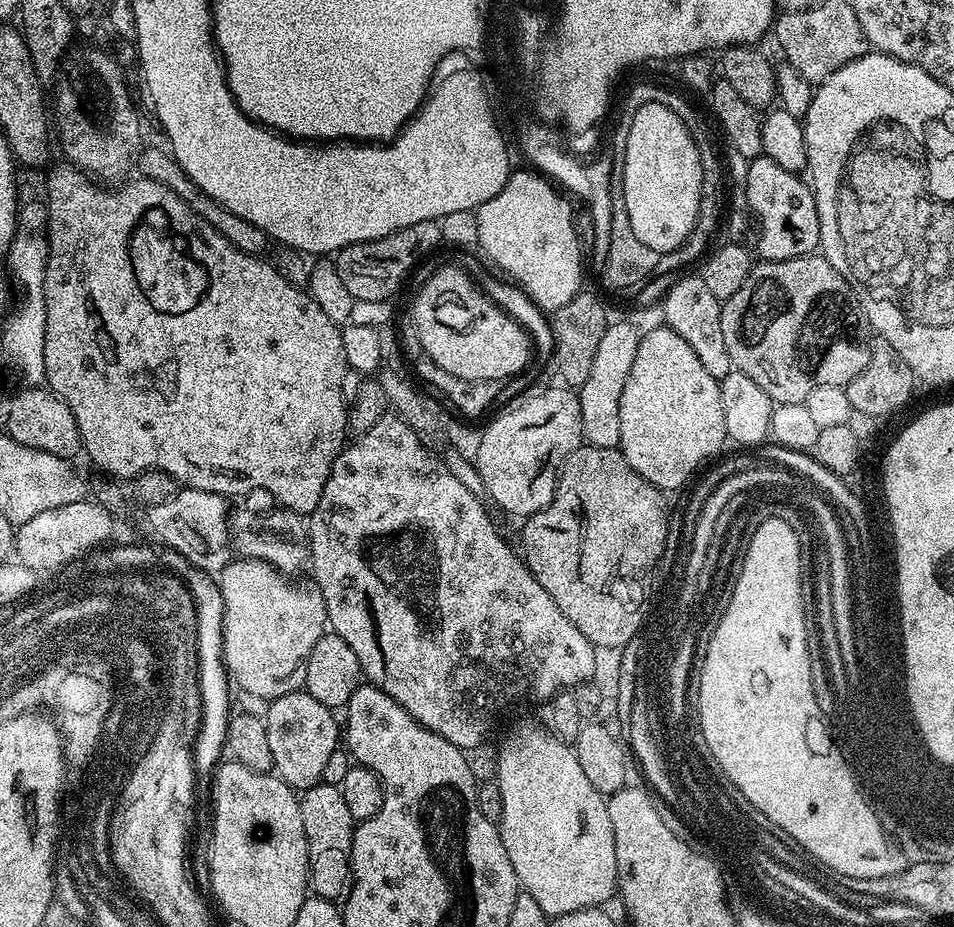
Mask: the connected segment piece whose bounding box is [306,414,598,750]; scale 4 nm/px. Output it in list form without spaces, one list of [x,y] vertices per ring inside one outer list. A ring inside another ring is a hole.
[[[389,414],[383,416],[378,422],[374,422],[374,426],[370,426],[370,430],[366,430],[366,434],[355,437],[351,443],[341,448],[336,456],[336,461],[332,463],[330,474],[326,478],[322,498],[318,498],[318,506],[306,520],[310,568],[312,564],[313,578],[311,577],[311,579],[326,602],[328,622],[331,631],[337,636],[346,634],[346,630],[344,630],[346,622],[354,622],[354,608],[362,608],[362,592],[366,592],[372,598],[372,602],[378,602],[382,606],[382,610],[378,610],[378,612],[368,612],[376,650],[380,652],[380,656],[386,654],[388,662],[398,664],[398,666],[408,666],[408,668],[388,668],[390,698],[394,698],[394,702],[398,702],[398,706],[406,709],[419,724],[426,726],[426,730],[434,730],[434,734],[446,738],[462,750],[476,750],[481,747],[479,744],[487,738],[488,731],[491,730],[492,723],[496,720],[496,715],[507,704],[512,704],[515,700],[529,700],[532,704],[540,704],[544,700],[545,703],[551,701],[552,697],[557,696],[560,692],[575,689],[577,684],[583,684],[584,681],[593,679],[597,675],[595,672],[598,652],[586,638],[586,634],[582,634],[582,630],[578,630],[578,626],[574,626],[574,622],[570,622],[570,618],[566,618],[566,614],[562,614],[562,610],[558,610],[554,598],[550,598],[550,594],[546,594],[546,590],[542,590],[542,586],[538,586],[538,578],[534,578],[528,565],[518,555],[517,549],[513,545],[512,549],[504,541],[503,534],[496,529],[491,514],[486,510],[485,502],[474,498],[466,486],[462,486],[454,478],[454,475],[447,472],[443,459],[439,455],[432,456],[431,450],[420,440],[423,440],[421,433],[408,425],[402,417]],[[390,602],[396,604],[394,608],[398,608],[398,610],[390,612],[390,608],[386,608]]]

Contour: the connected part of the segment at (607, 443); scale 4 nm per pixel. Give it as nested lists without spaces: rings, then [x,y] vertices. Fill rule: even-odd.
[[[609,323],[602,334],[602,343],[598,345],[598,354],[594,354],[594,366],[590,369],[590,378],[578,390],[584,440],[595,448],[619,448],[620,427],[618,426],[618,406],[622,402],[622,386],[634,366],[634,354],[638,354],[641,333],[636,332],[632,324]]]

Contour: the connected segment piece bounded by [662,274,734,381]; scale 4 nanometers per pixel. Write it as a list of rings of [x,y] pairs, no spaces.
[[[688,274],[681,275],[662,299],[663,323],[674,330],[678,338],[683,338],[689,344],[690,350],[694,350],[694,355],[698,357],[698,362],[702,362],[702,367],[710,373],[710,378],[720,381],[734,370],[730,350],[726,350],[726,338],[722,335],[722,301],[710,294],[706,282],[699,275],[685,275]]]

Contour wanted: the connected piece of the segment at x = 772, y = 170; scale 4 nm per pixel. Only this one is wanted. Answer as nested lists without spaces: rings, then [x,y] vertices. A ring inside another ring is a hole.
[[[763,154],[756,157],[755,160],[751,161],[748,165],[748,173],[746,174],[745,182],[745,194],[748,197],[749,209],[756,216],[760,215],[760,236],[758,232],[758,242],[760,238],[760,256],[761,261],[766,260],[789,260],[795,256],[807,256],[817,251],[820,242],[820,227],[818,226],[818,210],[816,209],[816,197],[812,194],[812,189],[807,183],[804,184],[800,181],[801,177],[797,173],[791,172],[790,170],[782,170],[782,166],[778,166],[778,162],[774,162],[770,157]]]

